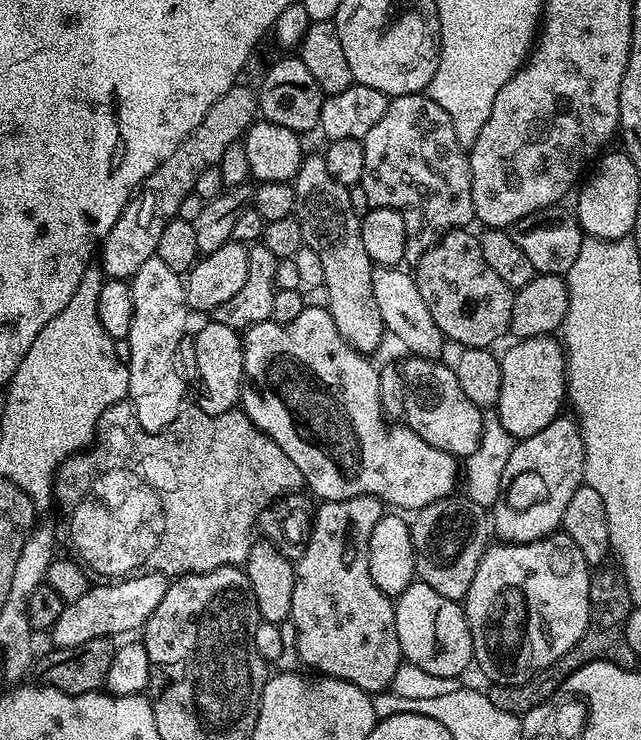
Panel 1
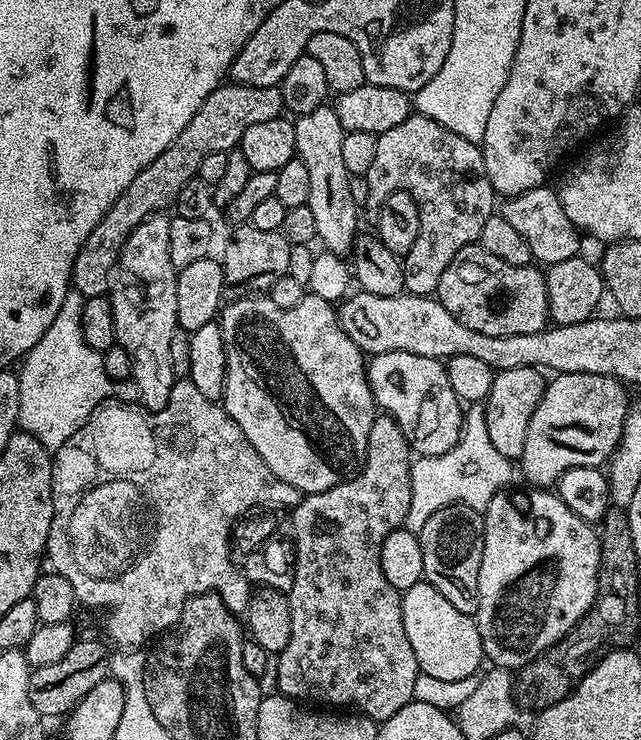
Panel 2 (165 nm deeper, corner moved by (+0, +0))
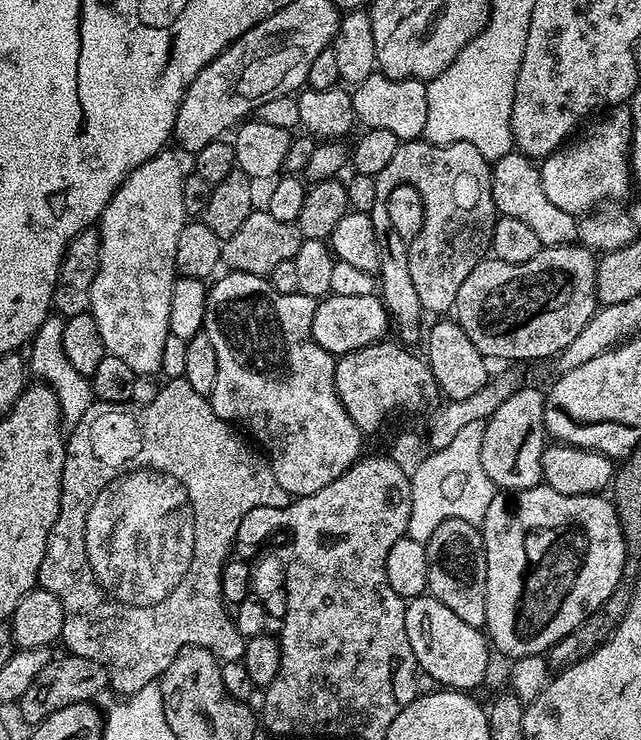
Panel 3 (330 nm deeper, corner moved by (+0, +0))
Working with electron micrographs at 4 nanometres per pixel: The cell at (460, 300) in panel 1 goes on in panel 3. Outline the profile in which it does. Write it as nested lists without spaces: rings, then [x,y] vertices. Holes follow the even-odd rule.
[[[579,243],[563,244],[557,248],[541,247],[538,254],[534,254],[534,258],[530,258],[530,262],[525,264],[511,264],[510,262],[502,262],[495,258],[485,258],[478,262],[478,266],[474,266],[474,270],[470,270],[466,282],[458,289],[456,304],[454,307],[454,319],[457,324],[462,326],[462,330],[466,330],[466,338],[470,338],[470,342],[474,342],[474,346],[478,346],[478,350],[485,358],[496,360],[544,360],[559,356],[562,350],[566,350],[566,346],[570,346],[570,342],[574,342],[574,338],[578,338],[578,334],[582,331],[582,326],[586,326],[586,322],[590,322],[590,318],[596,313],[598,301],[595,291],[596,283],[596,265],[597,257],[586,247]]]

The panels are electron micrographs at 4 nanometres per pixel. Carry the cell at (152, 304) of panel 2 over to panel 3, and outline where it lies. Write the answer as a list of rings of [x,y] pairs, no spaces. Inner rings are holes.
[[[171,150],[160,152],[128,173],[98,221],[100,261],[98,274],[94,274],[94,286],[90,286],[90,311],[94,322],[98,322],[98,334],[102,334],[105,353],[122,358],[122,362],[126,362],[126,366],[130,366],[140,378],[156,376],[160,372],[162,352],[169,336],[170,290],[178,278],[178,234],[182,234],[186,223],[182,206],[185,175],[185,169],[180,169],[179,158]]]

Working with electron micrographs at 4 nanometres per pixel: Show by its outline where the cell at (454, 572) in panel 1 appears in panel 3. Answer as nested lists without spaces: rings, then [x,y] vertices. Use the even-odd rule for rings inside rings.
[[[450,518],[430,534],[428,550],[428,592],[442,606],[458,614],[462,622],[478,629],[486,622],[486,550],[484,534],[477,525]]]

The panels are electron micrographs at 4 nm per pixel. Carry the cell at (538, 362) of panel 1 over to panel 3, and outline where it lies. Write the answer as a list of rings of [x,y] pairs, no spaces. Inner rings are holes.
[[[521,386],[494,410],[492,416],[483,421],[484,433],[480,439],[482,470],[486,470],[486,478],[490,478],[490,482],[496,485],[497,489],[520,492],[524,488],[535,488],[541,483],[542,454],[546,447],[544,397],[543,391],[539,392],[536,388]]]

